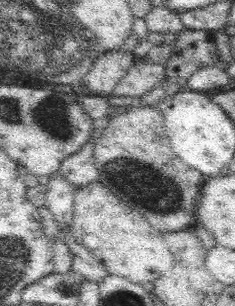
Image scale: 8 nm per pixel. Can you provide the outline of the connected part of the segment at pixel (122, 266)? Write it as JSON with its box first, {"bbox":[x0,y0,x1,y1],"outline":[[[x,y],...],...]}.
{"bbox":[70,181,173,282],"outline":[[[97,181],[75,190],[70,231],[77,243],[85,246],[97,261],[101,260],[109,274],[129,276],[133,282],[153,282],[173,264],[163,236],[143,216],[127,214],[127,204]]]}

